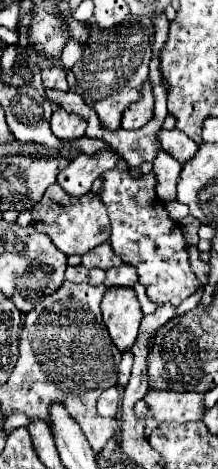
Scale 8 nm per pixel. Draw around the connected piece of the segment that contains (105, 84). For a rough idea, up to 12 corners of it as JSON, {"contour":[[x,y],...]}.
{"contour":[[151,18],[95,28],[73,66],[109,130],[149,78]]}

